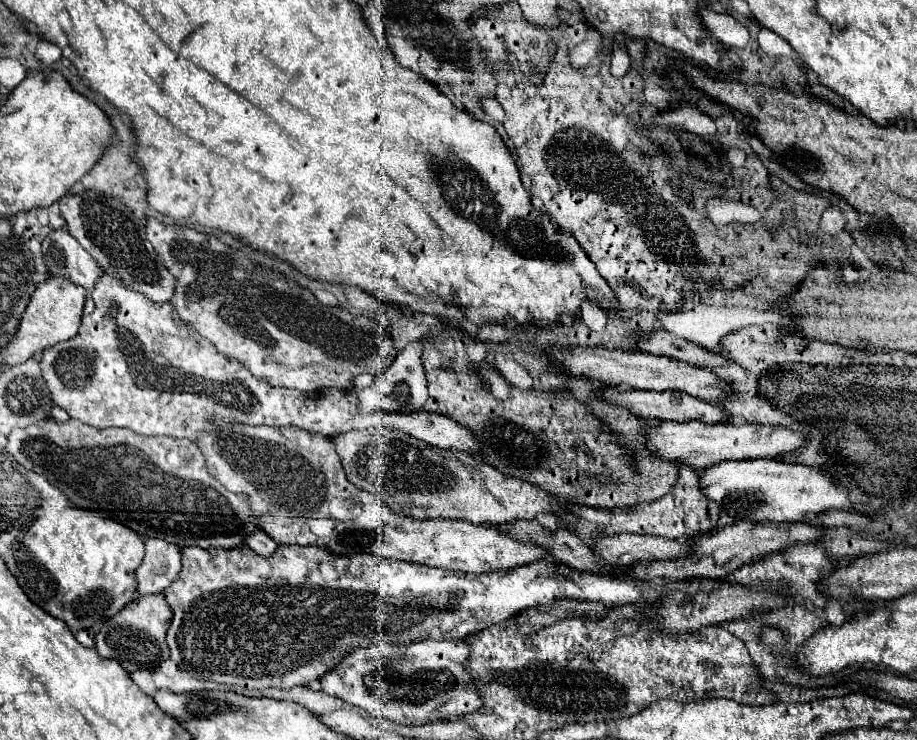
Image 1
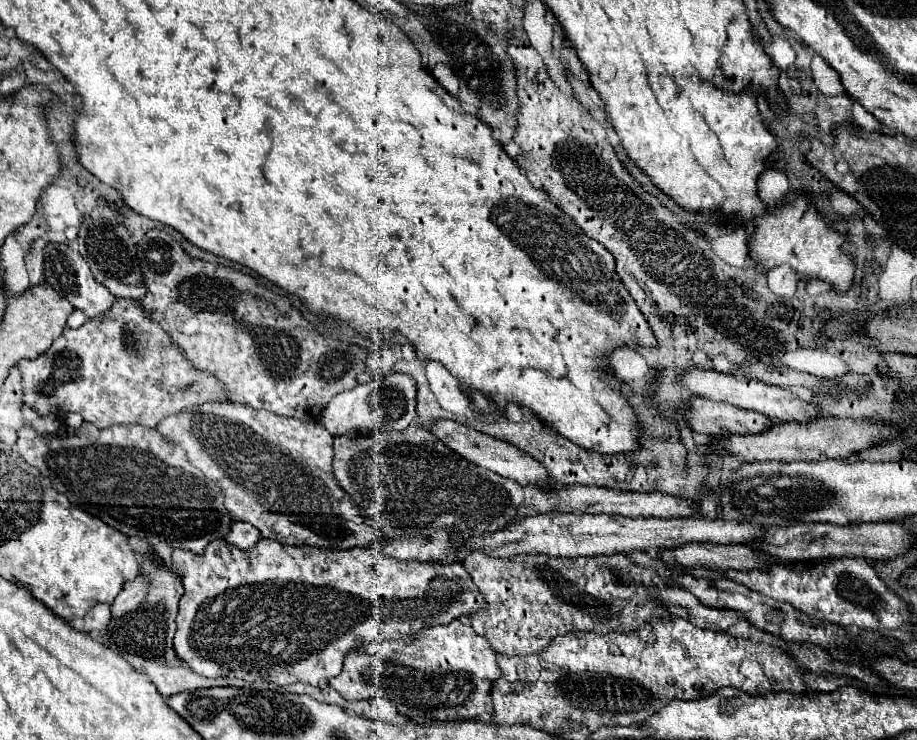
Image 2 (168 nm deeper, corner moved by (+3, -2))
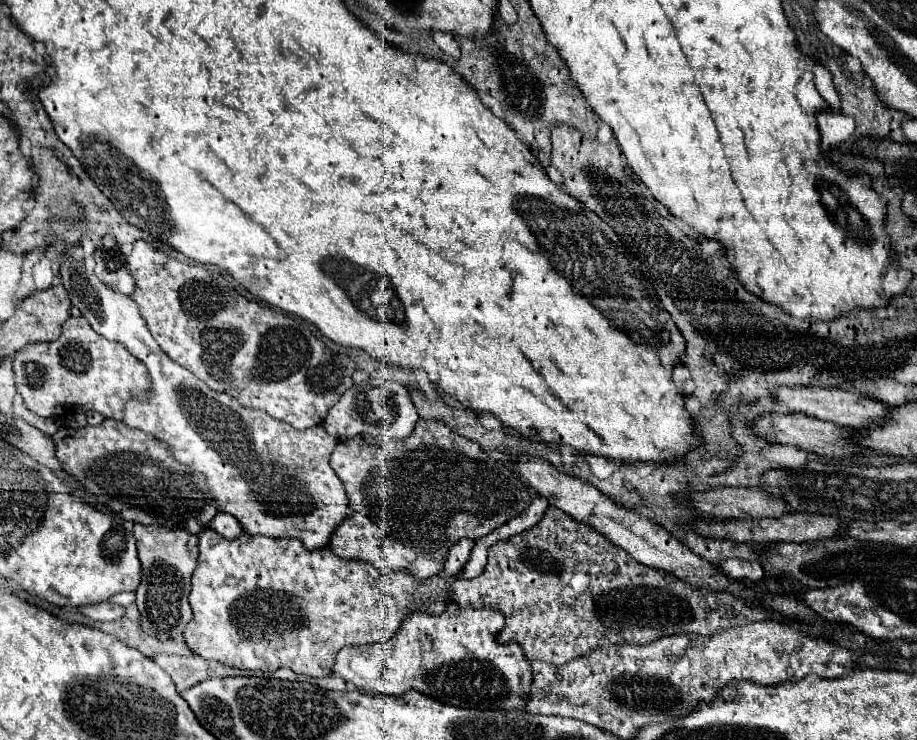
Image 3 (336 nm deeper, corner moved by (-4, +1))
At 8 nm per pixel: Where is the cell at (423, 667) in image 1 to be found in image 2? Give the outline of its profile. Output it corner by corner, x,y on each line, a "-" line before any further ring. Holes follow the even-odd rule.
461,619
451,621
449,625
433,625
425,627
419,633
399,639
399,641
383,641
383,647
377,647
377,653
367,649
351,651
345,655
343,671
329,681
333,689
337,689
347,701
383,697
397,705
397,709
405,717
423,717
423,719
439,719
439,721
461,721
461,719
479,719
485,715
493,715
491,687
503,675
497,665
497,653
489,645
489,641
477,635
471,625
-
427,681
425,687
421,683

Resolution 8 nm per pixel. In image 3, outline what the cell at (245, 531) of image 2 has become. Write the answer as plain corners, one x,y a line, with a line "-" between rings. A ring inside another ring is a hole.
220,512
218,518
214,518
214,520
210,522
210,528
216,530
218,534
222,534
224,538
230,538
230,540
240,538
242,532
244,532
244,530
242,530
242,524
240,524
234,516
224,514
224,512

